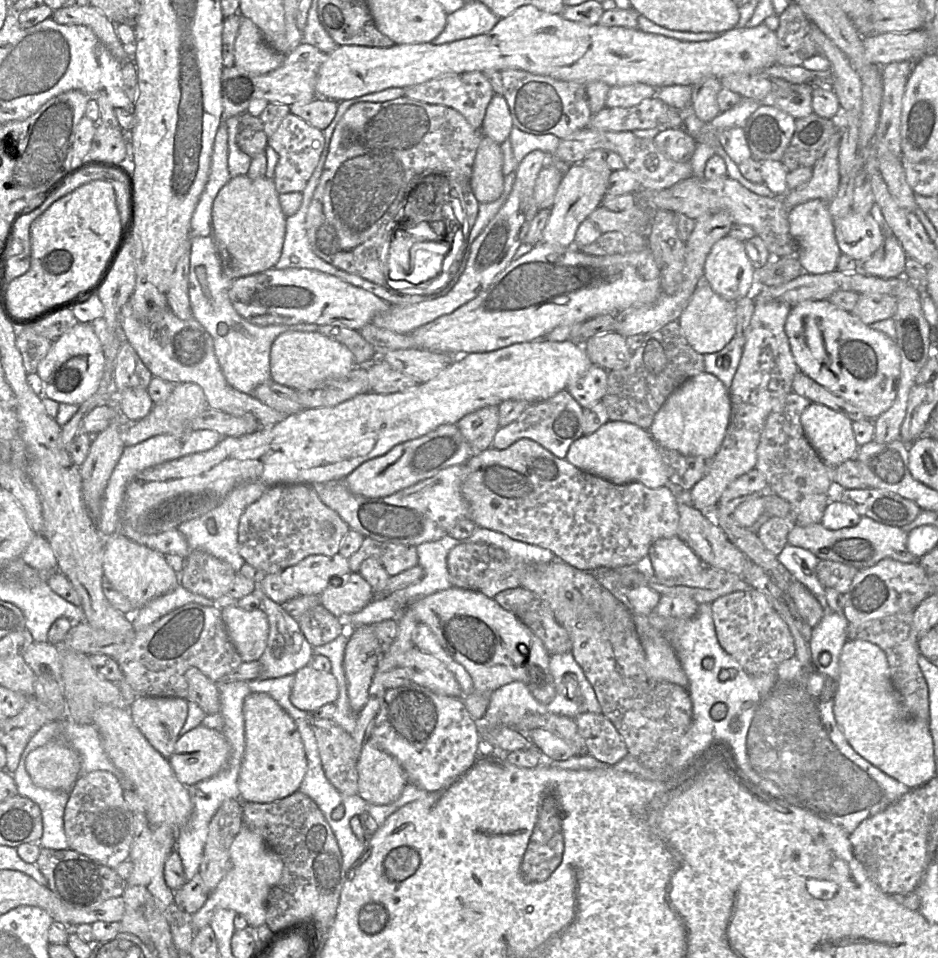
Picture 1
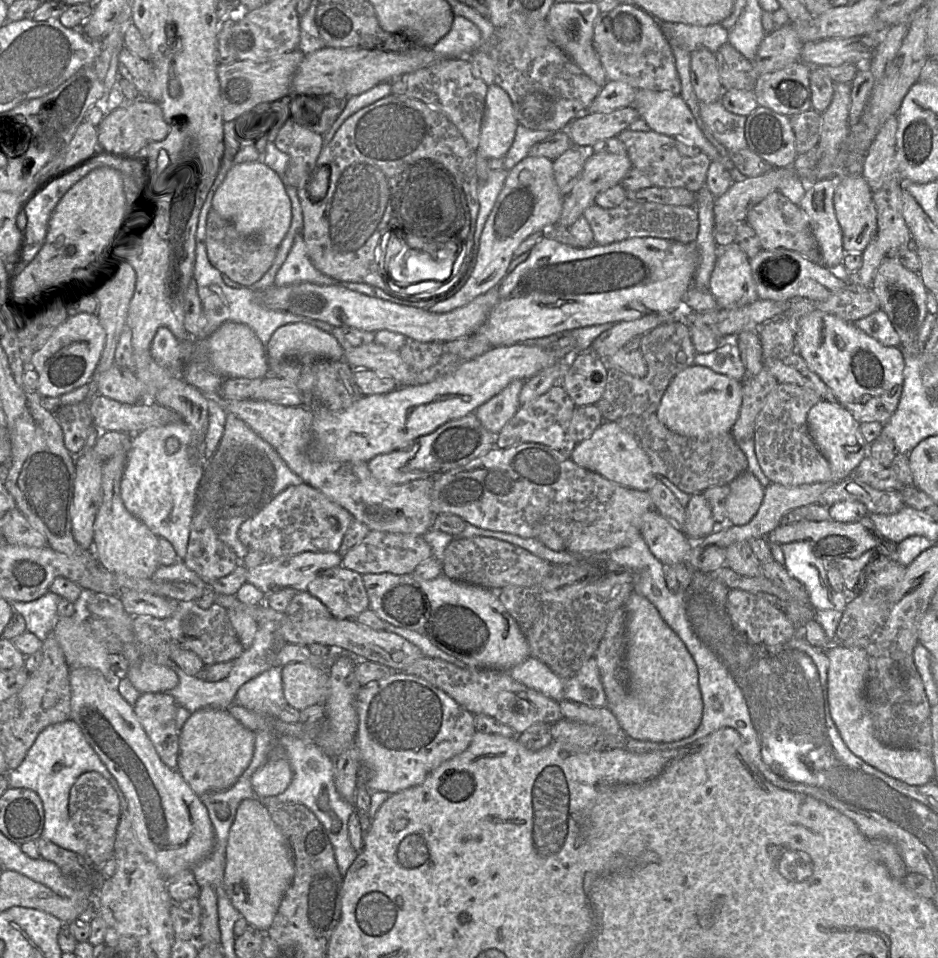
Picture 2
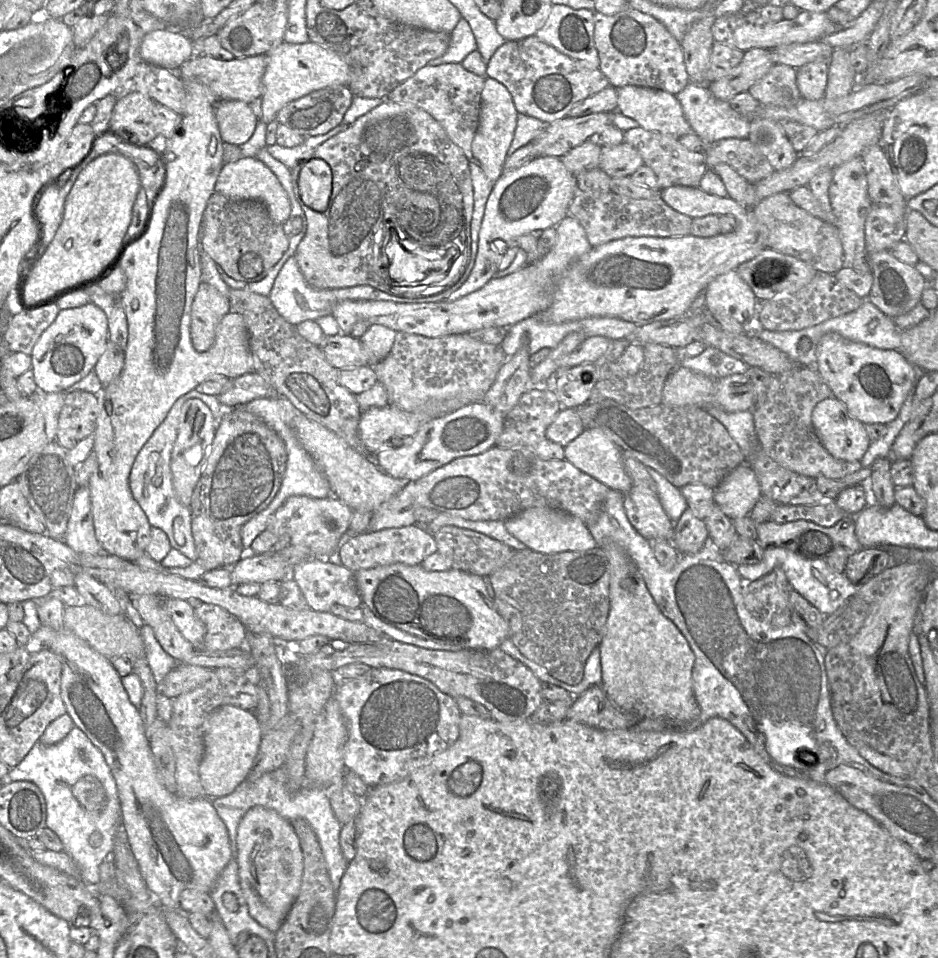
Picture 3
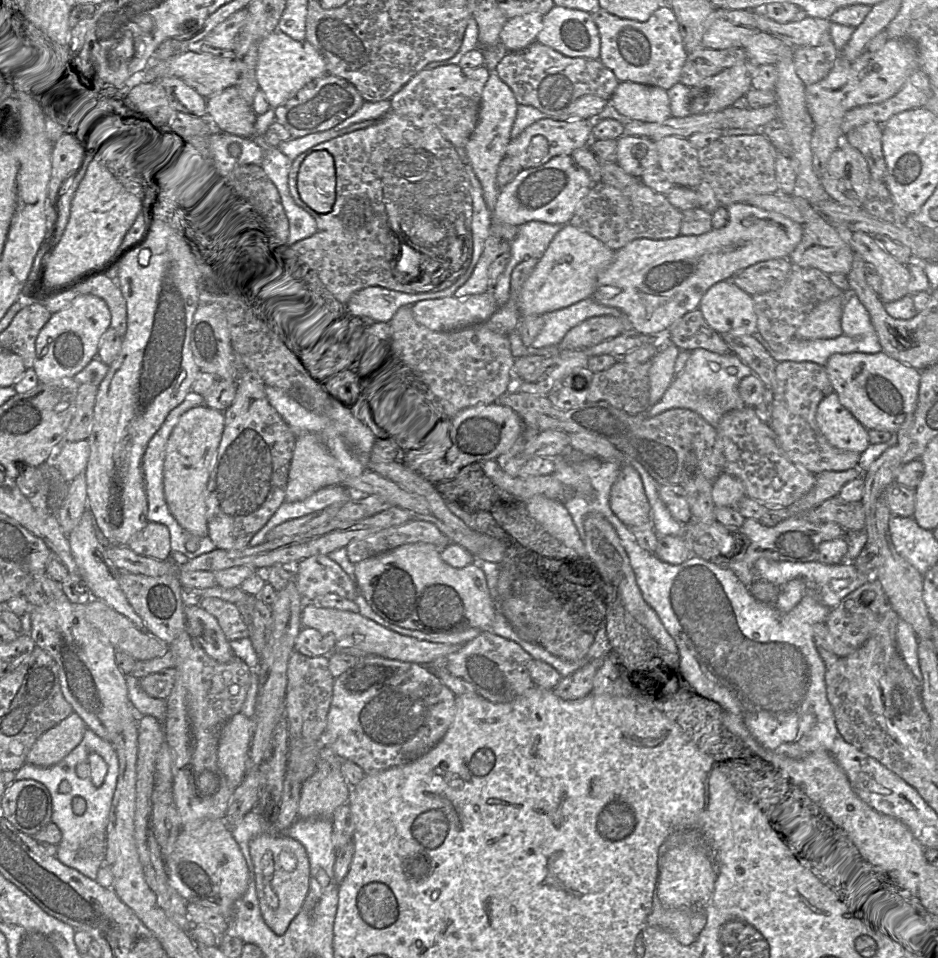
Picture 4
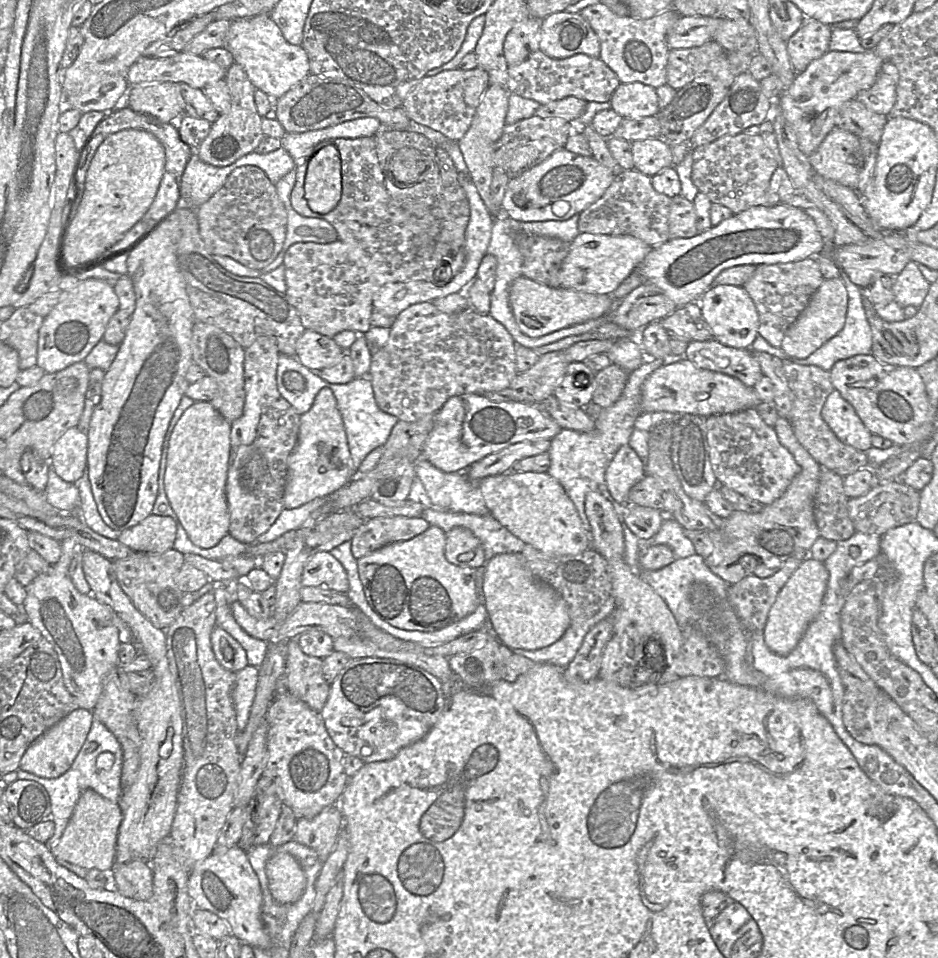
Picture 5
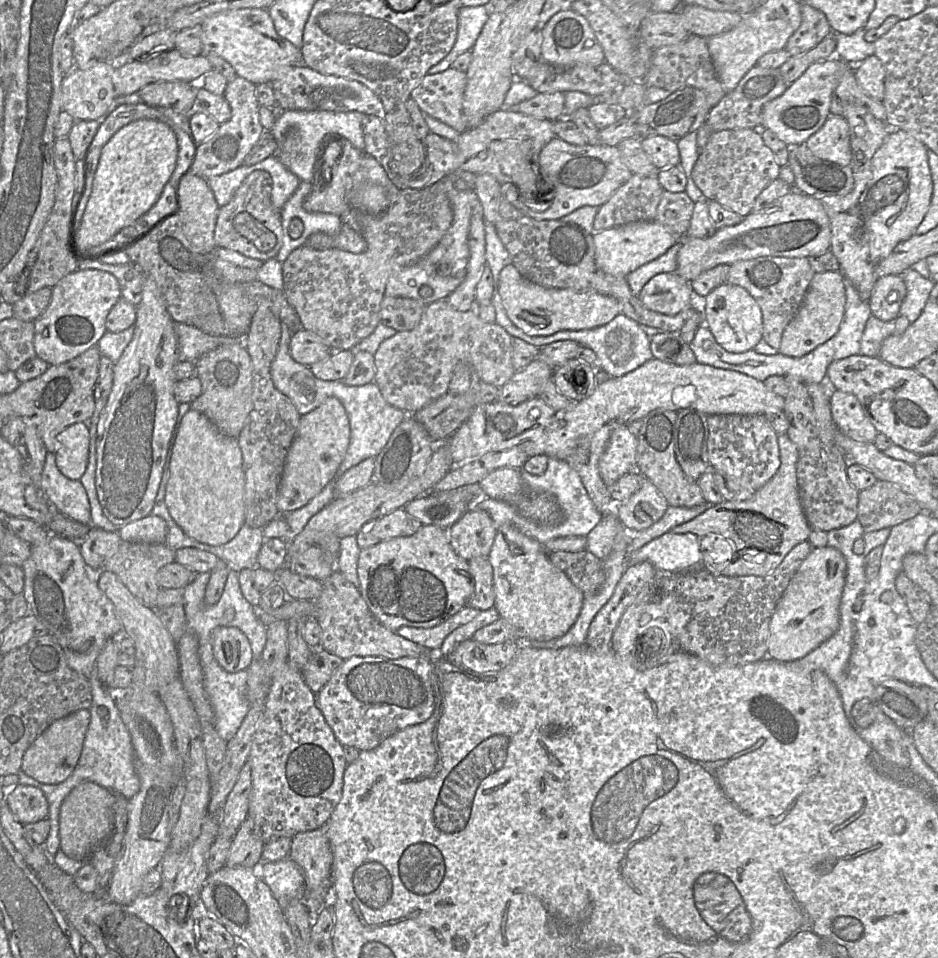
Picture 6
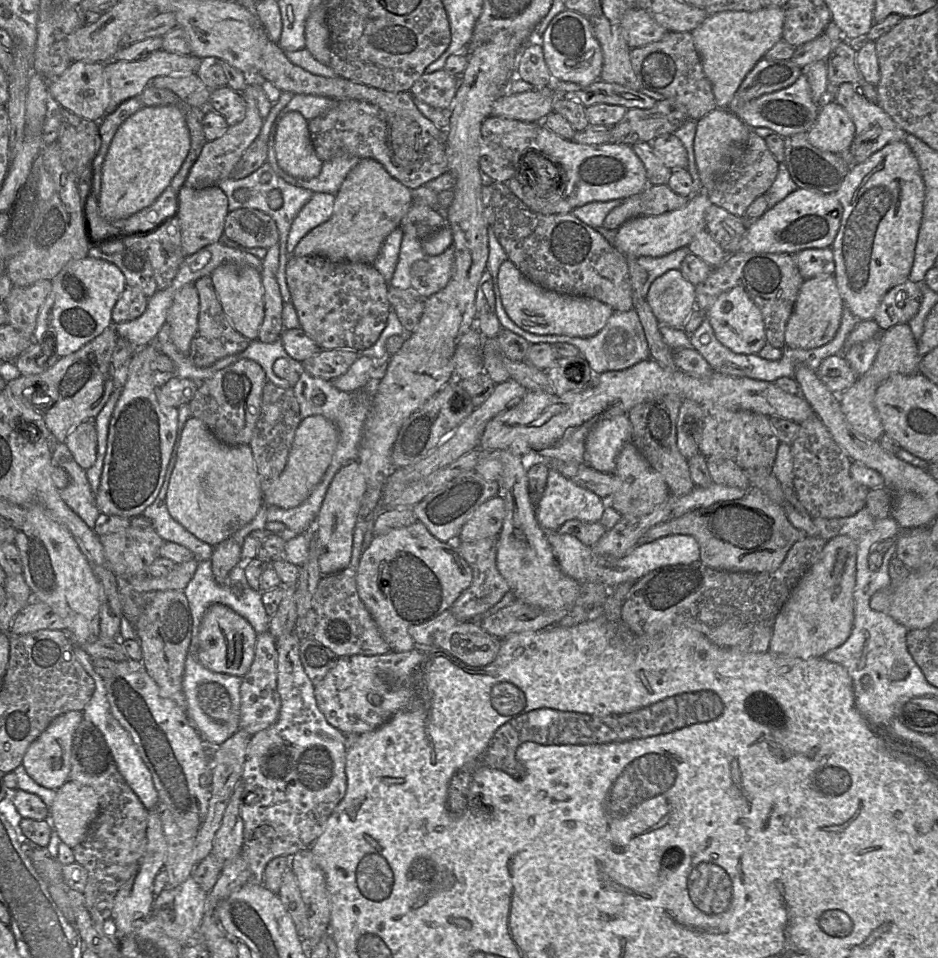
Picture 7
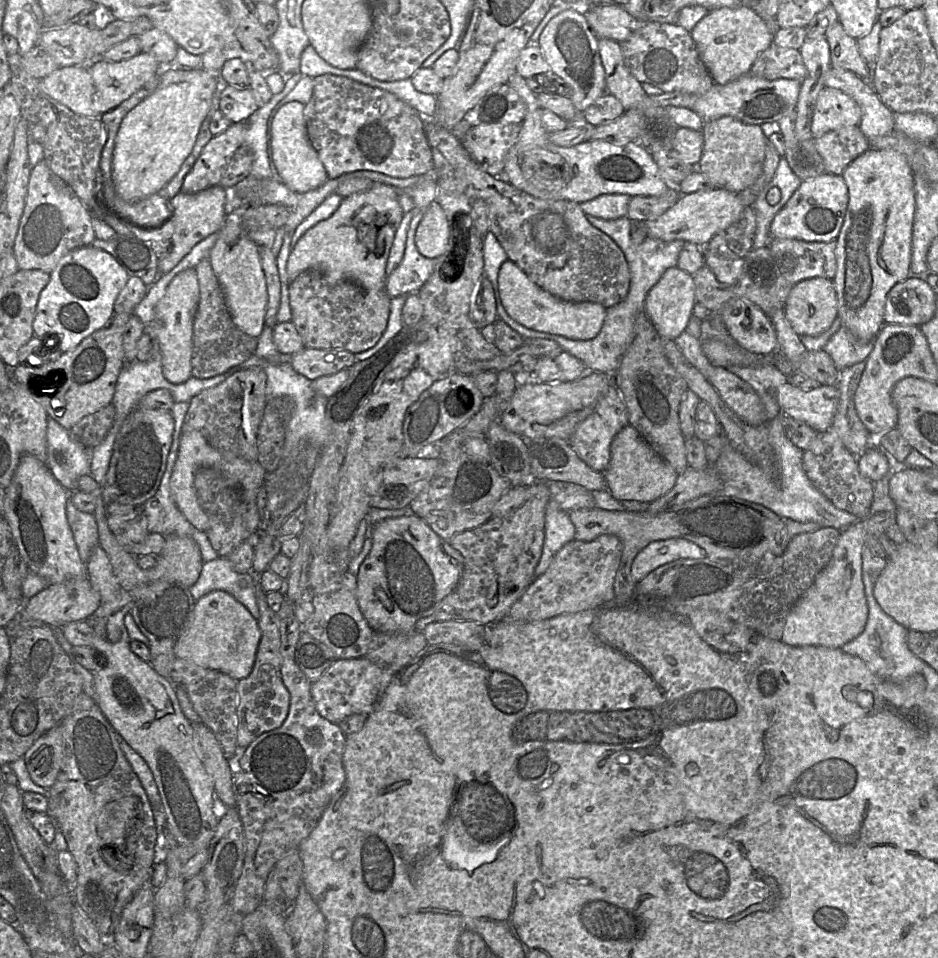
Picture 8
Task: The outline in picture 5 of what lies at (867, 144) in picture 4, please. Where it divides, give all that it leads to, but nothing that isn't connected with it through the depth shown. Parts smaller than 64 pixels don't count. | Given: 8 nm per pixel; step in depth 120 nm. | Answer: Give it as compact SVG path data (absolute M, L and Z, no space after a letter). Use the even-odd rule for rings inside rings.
M854 98L842 106L836 119L836 127L879 145L887 120L888 116L868 109Z

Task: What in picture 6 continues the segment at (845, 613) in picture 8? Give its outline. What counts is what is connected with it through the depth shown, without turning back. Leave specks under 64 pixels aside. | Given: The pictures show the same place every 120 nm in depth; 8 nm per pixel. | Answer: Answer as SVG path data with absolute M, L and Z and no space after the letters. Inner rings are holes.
M828 545L813 548L789 581L773 612L767 657L780 662L800 659L837 631L846 570L845 557L838 549Z

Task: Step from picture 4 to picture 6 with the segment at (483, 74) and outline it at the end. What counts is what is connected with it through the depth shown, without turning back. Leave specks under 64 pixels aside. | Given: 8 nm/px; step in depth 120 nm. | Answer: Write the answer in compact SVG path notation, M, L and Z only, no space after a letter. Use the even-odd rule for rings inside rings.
M448 68L437 74L426 74L410 97L423 113L461 133L467 129L462 109L466 83L465 72Z

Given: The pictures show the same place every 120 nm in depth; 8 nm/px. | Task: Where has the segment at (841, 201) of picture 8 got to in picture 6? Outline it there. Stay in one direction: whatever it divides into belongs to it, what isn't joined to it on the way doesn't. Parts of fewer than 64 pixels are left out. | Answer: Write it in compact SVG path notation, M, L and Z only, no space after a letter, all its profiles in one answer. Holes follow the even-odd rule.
M793 189L791 192L787 193L780 199L768 205L765 209L758 212L749 213L748 215L743 217L740 223L736 225L732 225L732 226L726 226L726 227L716 230L714 235L709 238L691 238L691 237L688 237L686 234L686 236L682 240L679 241L681 242L681 247L679 249L678 256L677 256L678 265L675 272L678 275L680 275L682 278L691 282L694 279L696 279L704 271L709 270L720 264L732 264L736 261L749 260L749 259L754 259L754 258L758 258L762 256L809 257L809 256L820 255L830 249L830 240L831 240L830 221L821 200L819 198L804 194L798 190Z

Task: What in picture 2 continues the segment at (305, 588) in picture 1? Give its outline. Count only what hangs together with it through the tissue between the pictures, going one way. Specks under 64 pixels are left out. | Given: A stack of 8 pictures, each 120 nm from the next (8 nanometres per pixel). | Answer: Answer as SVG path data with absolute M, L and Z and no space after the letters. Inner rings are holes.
M303 552L271 559L247 570L247 583L265 595L281 588L305 590L305 585L320 572L342 565L337 552Z

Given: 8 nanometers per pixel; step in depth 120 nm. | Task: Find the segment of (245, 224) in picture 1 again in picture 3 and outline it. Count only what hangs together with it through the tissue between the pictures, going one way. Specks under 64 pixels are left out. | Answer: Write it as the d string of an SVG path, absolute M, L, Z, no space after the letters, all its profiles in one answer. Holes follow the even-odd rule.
M255 157L241 158L224 164L215 183L215 192L231 200L252 200L261 203L276 224L283 225L290 217L291 205L287 193L274 173Z

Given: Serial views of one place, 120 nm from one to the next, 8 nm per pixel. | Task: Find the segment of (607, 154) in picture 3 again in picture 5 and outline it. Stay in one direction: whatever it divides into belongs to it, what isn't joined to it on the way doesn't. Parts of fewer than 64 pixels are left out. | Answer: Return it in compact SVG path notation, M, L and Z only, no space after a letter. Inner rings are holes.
M648 138L631 143L634 170L650 177L673 164L671 145L662 138Z

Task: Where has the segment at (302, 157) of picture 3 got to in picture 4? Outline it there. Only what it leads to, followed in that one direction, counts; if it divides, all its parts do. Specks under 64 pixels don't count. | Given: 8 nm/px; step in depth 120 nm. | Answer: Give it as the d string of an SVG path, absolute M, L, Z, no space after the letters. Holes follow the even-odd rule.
M367 120L353 124L346 129L330 129L323 132L309 134L300 138L292 138L286 142L281 142L278 145L278 149L287 156L290 160L294 160L300 154L306 151L312 151L314 146L321 144L323 142L329 141L336 137L351 133L356 130L364 129L372 126L375 122L379 120Z

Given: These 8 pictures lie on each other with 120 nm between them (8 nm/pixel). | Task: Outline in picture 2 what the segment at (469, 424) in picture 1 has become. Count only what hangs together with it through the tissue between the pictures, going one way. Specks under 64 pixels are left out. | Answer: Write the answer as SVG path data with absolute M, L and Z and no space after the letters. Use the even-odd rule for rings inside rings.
M513 380L500 393L474 411L481 425L495 436L520 407L519 394L524 382L525 380Z

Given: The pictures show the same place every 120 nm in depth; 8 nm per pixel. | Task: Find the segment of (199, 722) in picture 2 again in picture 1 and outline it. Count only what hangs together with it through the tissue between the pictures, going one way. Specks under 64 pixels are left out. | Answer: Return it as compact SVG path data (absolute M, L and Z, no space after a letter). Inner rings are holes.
M200 724L178 737L168 761L179 781L189 786L215 776L225 767L229 753L220 729Z

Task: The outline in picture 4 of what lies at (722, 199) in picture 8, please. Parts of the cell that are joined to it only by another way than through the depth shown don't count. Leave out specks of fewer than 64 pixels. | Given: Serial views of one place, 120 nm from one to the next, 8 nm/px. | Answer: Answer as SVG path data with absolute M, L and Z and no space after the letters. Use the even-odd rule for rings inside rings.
M570 223L555 235L524 282L519 296L521 318L543 315L592 297L598 275L613 261L615 251Z

